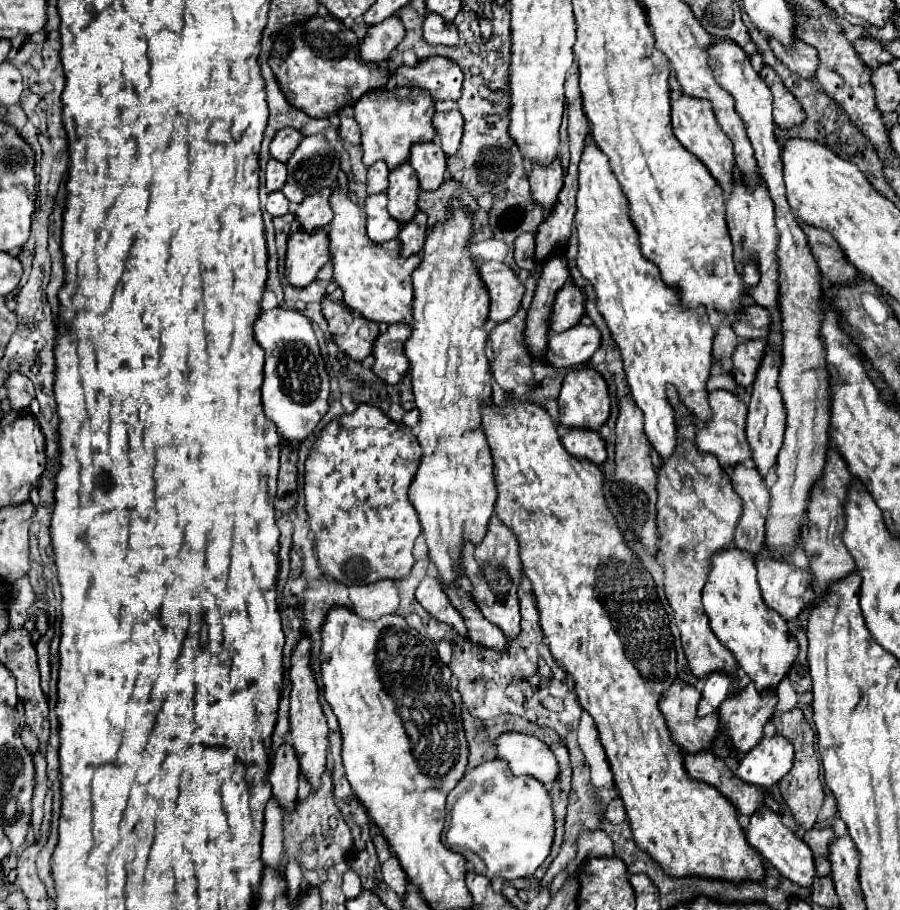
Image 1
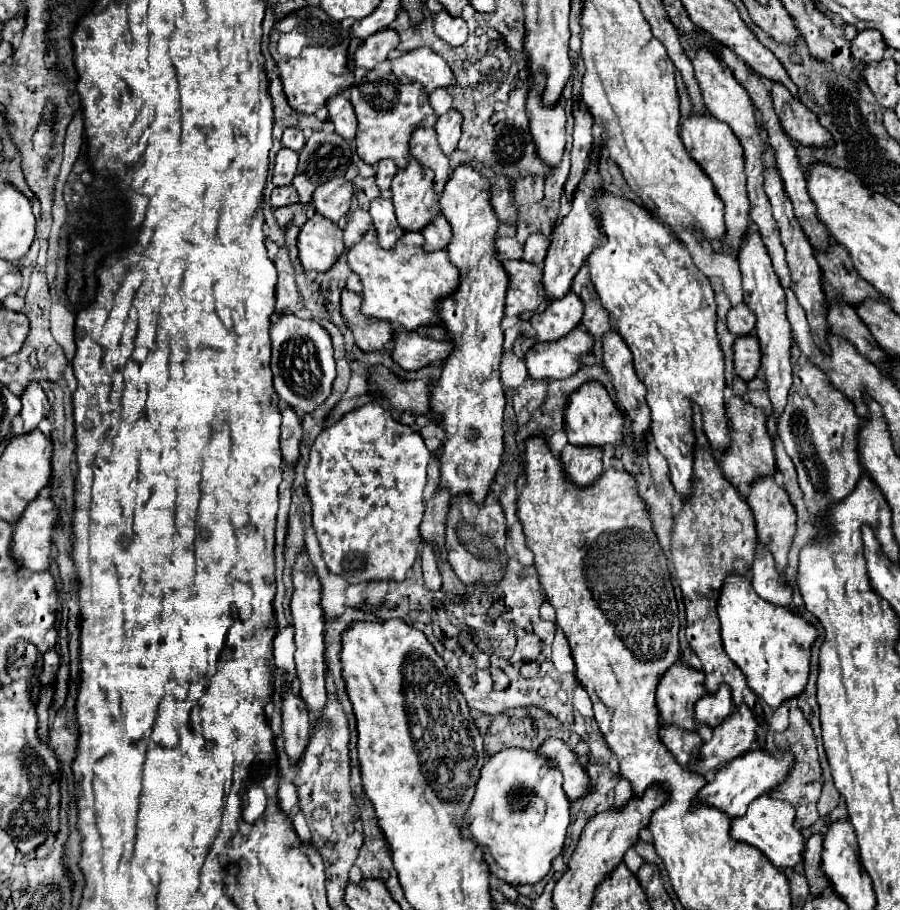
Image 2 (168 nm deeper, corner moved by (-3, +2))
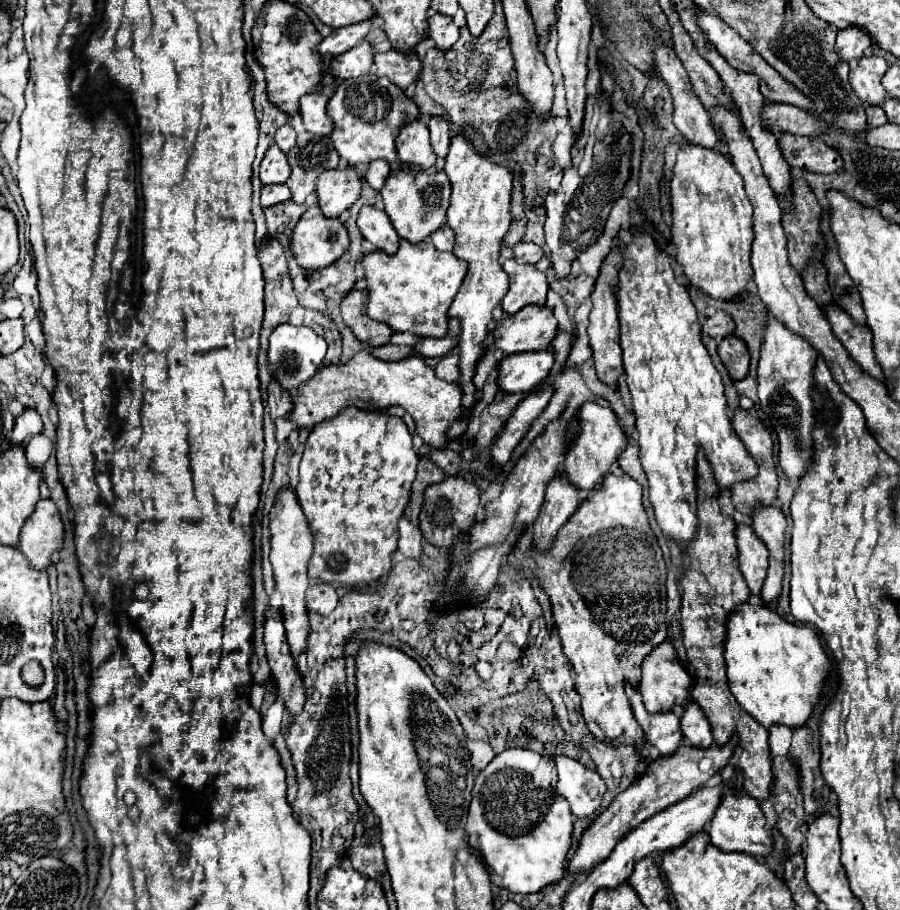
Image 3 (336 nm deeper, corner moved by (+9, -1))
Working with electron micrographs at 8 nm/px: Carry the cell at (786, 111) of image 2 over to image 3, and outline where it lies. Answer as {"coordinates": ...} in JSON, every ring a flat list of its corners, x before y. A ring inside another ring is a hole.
{"coordinates":[[779,133,779,141,785,161,795,169,811,173,837,173,843,167,839,153,823,139]]}

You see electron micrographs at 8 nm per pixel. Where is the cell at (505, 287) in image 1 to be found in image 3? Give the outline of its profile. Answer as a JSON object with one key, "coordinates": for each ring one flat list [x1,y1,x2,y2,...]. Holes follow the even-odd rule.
{"coordinates":[[515,259,505,261,503,269,509,275,509,291,501,301,505,313,517,313,527,305,545,305,549,285,543,271,535,265,517,263]]}

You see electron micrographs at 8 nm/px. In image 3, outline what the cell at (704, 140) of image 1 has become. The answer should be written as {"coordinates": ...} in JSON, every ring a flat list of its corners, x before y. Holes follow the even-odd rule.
{"coordinates":[[681,147,671,179,671,215,675,259,683,265,689,283,721,301,733,301,747,293,747,281,753,277,749,261,755,239,753,207,733,163,715,149]]}

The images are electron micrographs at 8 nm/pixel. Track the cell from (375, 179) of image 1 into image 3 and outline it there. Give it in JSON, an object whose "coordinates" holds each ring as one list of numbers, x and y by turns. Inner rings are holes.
{"coordinates":[[373,161,373,163,369,163,369,169,367,169,367,173,365,173,365,181,367,181,375,191,379,191,379,189,383,187,385,179,389,177,389,173,391,173,391,165,389,165,387,161]]}

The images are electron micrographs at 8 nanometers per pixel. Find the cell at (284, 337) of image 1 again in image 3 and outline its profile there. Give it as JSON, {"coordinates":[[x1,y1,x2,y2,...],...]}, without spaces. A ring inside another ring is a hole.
{"coordinates":[[289,323,279,325,269,339,269,365,273,369,273,379,277,379,283,389,295,389,303,381,317,373,323,357,327,353,327,343,309,327,295,327]]}

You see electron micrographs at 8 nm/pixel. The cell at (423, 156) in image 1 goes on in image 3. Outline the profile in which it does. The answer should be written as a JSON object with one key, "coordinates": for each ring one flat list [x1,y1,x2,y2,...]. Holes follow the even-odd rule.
{"coordinates":[[415,119,413,123,405,125,397,137,397,153,401,163,417,165,421,169,429,169,435,165,435,153,429,143,429,129,427,123]]}

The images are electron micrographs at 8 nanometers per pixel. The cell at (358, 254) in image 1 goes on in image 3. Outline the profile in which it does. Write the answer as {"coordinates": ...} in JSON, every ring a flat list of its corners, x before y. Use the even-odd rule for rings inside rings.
{"coordinates":[[401,241,397,255,383,251,367,253,361,259,365,267,369,303,367,315,371,319,387,323,393,331,413,331,419,337,445,337,447,335,447,311,455,299,461,281,467,275,467,263,453,253,441,253,431,241,419,245]]}

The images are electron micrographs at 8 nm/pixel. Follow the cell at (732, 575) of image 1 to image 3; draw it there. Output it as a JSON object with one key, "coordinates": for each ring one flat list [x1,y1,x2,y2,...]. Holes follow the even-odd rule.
{"coordinates":[[749,603,729,617,725,663,729,689,737,703,765,729,771,725,805,727,831,673,831,659,811,627,793,625,773,609,751,607]]}

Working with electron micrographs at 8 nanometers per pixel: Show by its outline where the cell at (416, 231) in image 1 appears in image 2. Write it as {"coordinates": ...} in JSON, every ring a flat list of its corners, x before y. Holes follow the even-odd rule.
{"coordinates":[[443,216,433,218,421,232,423,232,423,238,425,238,423,250,431,250,431,252,445,248,449,238,451,238,451,228,447,226,447,220]]}

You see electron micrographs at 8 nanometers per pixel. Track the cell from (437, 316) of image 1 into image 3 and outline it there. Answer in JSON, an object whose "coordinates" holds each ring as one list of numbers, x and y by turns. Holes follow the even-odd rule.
{"coordinates":[[459,133,451,139,451,149,445,163,445,173,451,179,453,193,451,205,447,211,447,223,457,235,453,253,469,263,467,277,463,279,455,301,449,309,449,317,461,319,461,341,459,341,459,369,463,375,463,405,469,409,475,403,475,385,473,373,475,365,481,359,481,343,487,335,487,325,493,321,491,311,501,303,503,293,507,293,507,273,499,263,501,241,511,225,511,181,513,171,501,165,495,165,489,159,483,159,475,147]]}

